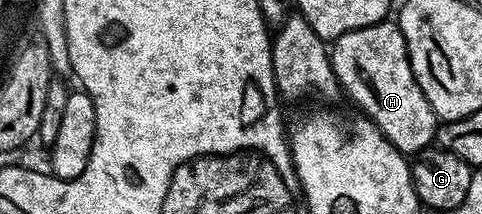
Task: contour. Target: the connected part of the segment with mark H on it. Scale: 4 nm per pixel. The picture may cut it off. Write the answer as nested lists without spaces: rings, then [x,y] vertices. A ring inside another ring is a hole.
[[[395,20],[380,21],[376,25],[362,27],[358,31],[350,31],[342,35],[337,41],[331,42],[330,56],[337,86],[348,92],[349,99],[364,112],[361,114],[380,128],[382,135],[390,143],[394,143],[399,153],[415,155],[435,142],[438,118],[430,107],[422,87],[418,87],[408,58],[406,39]]]

